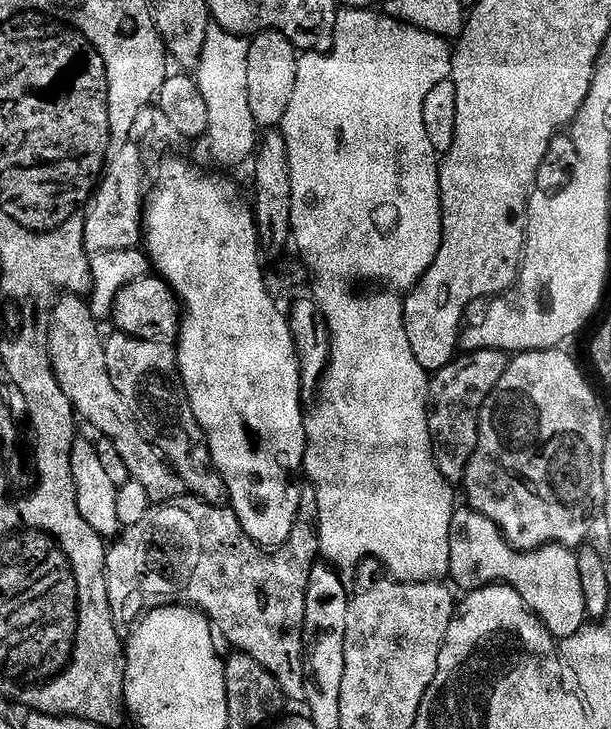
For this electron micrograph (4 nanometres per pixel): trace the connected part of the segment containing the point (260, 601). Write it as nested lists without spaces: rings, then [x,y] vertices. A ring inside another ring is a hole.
[[[301,495],[300,512],[290,538],[273,552],[248,537],[231,507],[205,504],[200,498],[181,498],[170,504],[151,505],[142,522],[124,528],[113,544],[116,545],[107,549],[104,566],[108,578],[108,601],[117,634],[127,637],[137,621],[151,609],[173,606],[195,608],[207,616],[208,623],[233,644],[231,647],[235,651],[245,652],[254,658],[254,662],[262,665],[275,678],[285,701],[304,701],[306,586],[310,582],[310,570],[321,555],[315,495]]]

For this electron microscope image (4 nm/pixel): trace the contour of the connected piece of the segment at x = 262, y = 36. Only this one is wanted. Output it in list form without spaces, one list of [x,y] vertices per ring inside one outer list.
[[[259,32],[251,37],[246,58],[246,94],[250,98],[250,114],[254,114],[257,129],[276,130],[281,127],[290,110],[290,98],[296,96],[296,79],[298,78],[298,49],[280,32]]]

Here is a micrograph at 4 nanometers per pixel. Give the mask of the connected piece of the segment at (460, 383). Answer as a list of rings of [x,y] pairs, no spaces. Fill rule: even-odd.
[[[478,350],[457,355],[442,371],[435,373],[428,382],[428,429],[432,439],[432,453],[436,459],[438,470],[449,484],[456,486],[464,479],[464,471],[478,446],[480,437],[480,411],[486,398],[502,382],[502,374],[508,369],[509,353],[498,350]]]

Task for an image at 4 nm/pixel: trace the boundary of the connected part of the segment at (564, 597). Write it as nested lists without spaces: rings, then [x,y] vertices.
[[[453,511],[448,576],[453,580],[451,583],[457,589],[464,588],[465,593],[486,588],[489,584],[509,584],[557,641],[578,634],[578,630],[586,623],[588,611],[586,598],[582,598],[577,553],[561,544],[547,544],[532,552],[522,552],[509,544],[495,522],[477,512]]]

